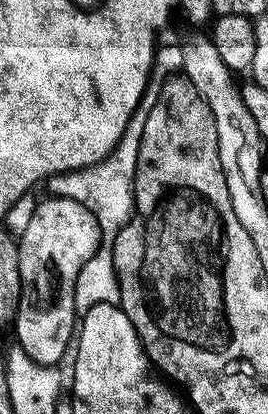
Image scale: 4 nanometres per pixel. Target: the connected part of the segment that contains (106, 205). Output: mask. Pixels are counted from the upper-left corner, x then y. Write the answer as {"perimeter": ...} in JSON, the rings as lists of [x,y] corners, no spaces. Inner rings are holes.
{"perimeter":[[[175,44],[160,45],[155,52],[154,62],[151,68],[151,77],[147,81],[147,89],[143,92],[141,102],[129,118],[125,126],[125,134],[120,138],[114,152],[102,160],[100,164],[94,164],[92,168],[81,168],[78,172],[61,172],[58,176],[52,176],[46,181],[46,191],[52,196],[64,196],[70,200],[81,202],[91,211],[94,223],[99,223],[99,232],[103,235],[103,245],[92,251],[83,262],[83,268],[79,271],[79,277],[75,283],[75,310],[82,314],[98,304],[119,303],[119,283],[115,277],[115,267],[111,257],[111,247],[119,229],[124,228],[131,218],[135,206],[135,167],[137,166],[137,154],[141,146],[141,134],[145,134],[145,118],[149,118],[149,110],[157,106],[157,98],[167,80],[178,75],[184,66],[184,49]]]}

